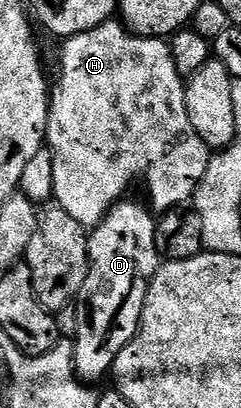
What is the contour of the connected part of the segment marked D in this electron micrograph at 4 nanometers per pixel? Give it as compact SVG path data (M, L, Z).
M130 200L116 202L87 240L87 275L74 301L77 330L73 339L75 375L84 384L95 384L98 378L112 373L121 348L139 331L147 283L161 265L161 255L155 247L157 218L144 203L143 206Z

